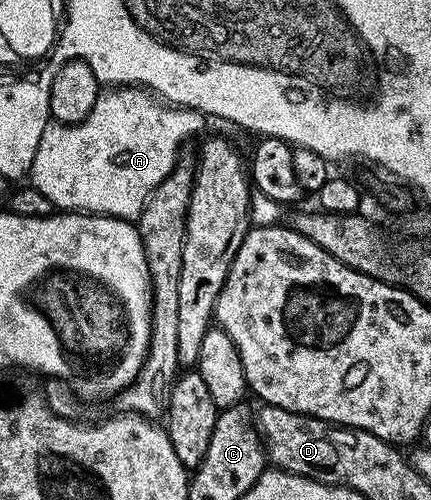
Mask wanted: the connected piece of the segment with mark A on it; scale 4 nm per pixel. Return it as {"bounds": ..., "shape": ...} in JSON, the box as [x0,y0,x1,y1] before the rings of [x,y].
{"bounds":[30,59,206,221],"shape":[[[68,59],[55,70],[54,117],[68,125],[49,123],[42,131],[38,151],[30,166],[30,185],[39,191],[41,197],[50,199],[57,210],[94,213],[101,217],[121,217],[123,221],[132,221],[139,218],[144,202],[158,183],[170,175],[182,153],[180,144],[203,127],[206,117],[197,109],[161,103],[143,87],[112,87],[104,91],[108,93],[101,97],[100,89],[102,82],[94,75],[87,60]]]}

